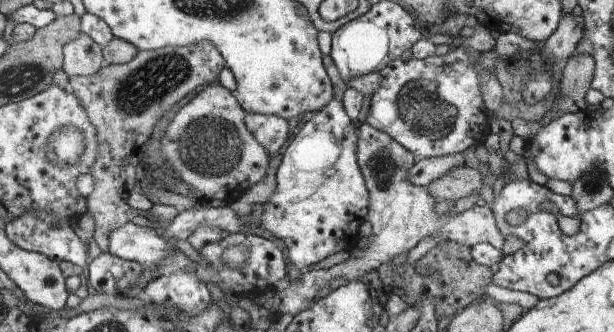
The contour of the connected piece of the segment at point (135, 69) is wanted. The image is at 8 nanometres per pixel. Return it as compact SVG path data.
M201 41L184 47L163 47L152 51L140 51L128 63L105 64L91 76L70 76L68 78L72 93L84 105L89 120L95 125L99 136L99 155L97 155L96 162L89 172L93 175L95 184L93 192L86 198L86 205L89 214L94 216L95 232L93 237L103 253L107 253L111 246L112 232L130 220L127 212L97 212L97 210L129 210L127 196L135 188L137 172L140 171L135 166L138 160L133 154L139 148L137 144L143 144L145 140L151 138L155 126L159 124L160 116L169 108L177 105L183 96L187 96L187 94L195 92L197 88L207 86L213 80L217 80L219 72L226 67L224 56L219 54L219 51L220 49L217 49L209 41Z

